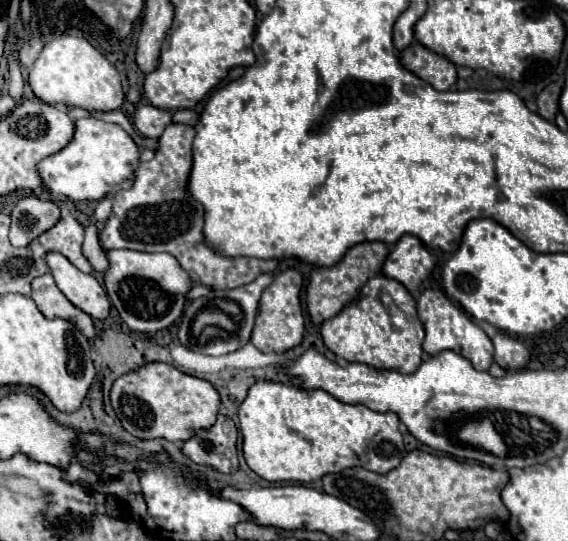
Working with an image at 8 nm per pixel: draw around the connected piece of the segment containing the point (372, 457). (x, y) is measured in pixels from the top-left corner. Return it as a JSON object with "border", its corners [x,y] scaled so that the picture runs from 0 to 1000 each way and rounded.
{"border":[[[454,704],[447,715],[440,715],[433,738],[426,741],[419,756],[419,774],[430,808],[430,848],[437,863],[468,889],[549,893],[577,874],[592,874],[613,863],[641,863],[648,871],[676,878],[687,867],[701,863],[715,837],[708,800],[701,793],[704,774],[697,763],[662,763],[648,752],[599,745],[563,719],[535,723],[518,712]]]}

